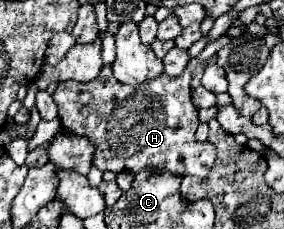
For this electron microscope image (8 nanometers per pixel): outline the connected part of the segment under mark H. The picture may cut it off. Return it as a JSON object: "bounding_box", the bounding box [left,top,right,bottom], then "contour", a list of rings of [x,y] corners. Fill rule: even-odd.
{"bounding_box":[53,36,229,176],"contour":[[[225,36],[209,42],[209,46],[193,58],[187,70],[177,78],[163,74],[143,84],[129,86],[119,84],[111,66],[105,66],[101,76],[89,84],[77,84],[73,80],[61,82],[53,94],[61,124],[71,134],[89,138],[89,142],[97,148],[95,166],[101,170],[111,170],[115,174],[127,170],[137,174],[145,168],[157,168],[181,176],[207,176],[217,158],[217,150],[211,142],[195,140],[199,120],[197,108],[191,102],[191,74],[199,64],[203,64],[203,60],[215,56],[215,52],[227,42],[229,38]],[[83,90],[93,94],[93,98],[87,98],[85,102],[85,108],[89,108],[87,114],[83,114]]]}

